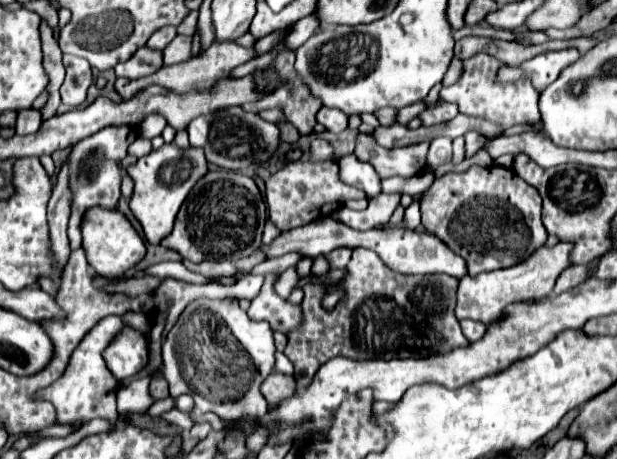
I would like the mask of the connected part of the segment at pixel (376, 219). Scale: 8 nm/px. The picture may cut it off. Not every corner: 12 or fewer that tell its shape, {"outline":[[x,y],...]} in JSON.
{"outline":[[398,193],[370,201],[364,211],[336,209],[332,217],[368,231],[388,223]]}

